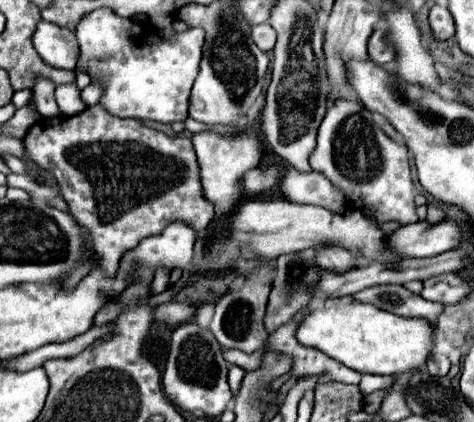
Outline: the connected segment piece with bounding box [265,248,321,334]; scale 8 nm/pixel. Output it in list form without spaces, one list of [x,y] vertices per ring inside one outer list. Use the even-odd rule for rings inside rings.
[[[307,248],[295,254],[287,254],[287,256],[279,256],[277,260],[277,276],[273,280],[273,290],[269,296],[269,304],[267,304],[267,314],[265,314],[265,328],[267,332],[275,332],[279,326],[283,326],[287,320],[291,320],[301,308],[305,308],[311,300],[309,288],[317,282],[321,270],[315,262],[315,250]]]

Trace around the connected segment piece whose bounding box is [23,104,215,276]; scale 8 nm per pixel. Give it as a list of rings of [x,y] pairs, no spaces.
[[[99,104],[89,106],[79,114],[77,132],[71,130],[71,120],[71,116],[65,116],[33,124],[23,138],[23,148],[29,160],[33,160],[39,168],[49,170],[57,178],[61,196],[69,206],[69,214],[89,234],[93,248],[99,254],[99,264],[109,276],[117,272],[123,252],[135,248],[143,238],[159,234],[169,222],[185,220],[193,228],[209,228],[215,206],[203,196],[203,186],[199,184],[199,164],[189,138],[167,136],[165,132],[147,128],[137,120],[121,120],[111,116]]]

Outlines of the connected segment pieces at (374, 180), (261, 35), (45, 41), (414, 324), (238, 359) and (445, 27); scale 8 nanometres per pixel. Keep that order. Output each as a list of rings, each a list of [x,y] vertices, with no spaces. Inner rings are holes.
[[[337,100],[325,114],[319,134],[317,134],[317,146],[309,156],[309,166],[315,172],[321,172],[329,178],[329,182],[339,188],[347,200],[349,208],[361,210],[361,208],[373,208],[377,222],[399,222],[401,226],[417,222],[415,214],[415,188],[411,180],[411,168],[409,168],[409,154],[403,144],[397,144],[391,140],[379,126],[375,126],[371,112],[357,100]]]
[[[257,24],[253,26],[253,40],[255,44],[259,44],[259,48],[263,48],[265,52],[271,52],[271,48],[275,48],[277,32],[269,24]]]
[[[41,20],[33,34],[33,46],[39,52],[41,60],[53,68],[73,70],[77,64],[79,44],[75,32],[69,28]]]
[[[349,296],[329,298],[311,310],[297,330],[297,340],[339,360],[361,374],[399,374],[419,370],[431,356],[435,326],[423,318],[403,318],[379,310],[373,304],[349,300]]]
[[[223,350],[223,356],[225,356],[227,362],[237,364],[243,370],[251,372],[251,370],[257,370],[261,366],[261,356],[263,354],[255,352],[255,356],[253,356],[253,354],[245,354],[245,352],[239,352],[239,350]]]
[[[435,4],[435,6],[431,8],[429,24],[431,24],[431,28],[433,28],[437,40],[449,40],[449,38],[455,34],[453,16],[451,16],[451,12],[449,12],[445,6]]]

